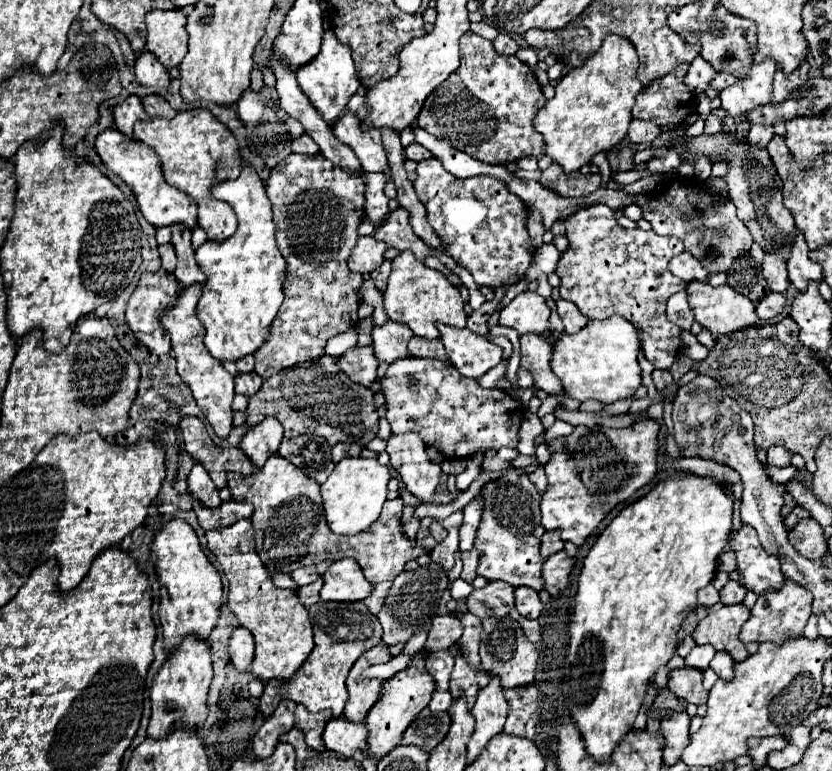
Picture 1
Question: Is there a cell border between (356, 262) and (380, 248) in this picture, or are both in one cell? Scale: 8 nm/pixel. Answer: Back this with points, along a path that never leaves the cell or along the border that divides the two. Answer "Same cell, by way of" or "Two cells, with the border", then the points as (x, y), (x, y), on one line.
Same cell, by way of (368, 254)

